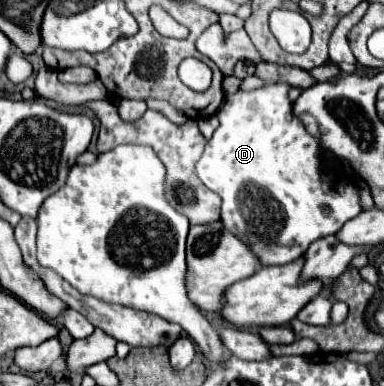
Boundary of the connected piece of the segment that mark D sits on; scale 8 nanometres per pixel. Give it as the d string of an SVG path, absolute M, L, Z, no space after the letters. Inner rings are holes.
M274 83L264 85L256 91L238 91L234 95L226 95L222 107L216 113L220 127L208 141L204 155L196 165L200 181L222 197L224 227L230 229L230 233L234 233L238 239L242 239L242 243L252 247L262 267L296 261L306 253L312 241L338 233L346 221L362 211L358 191L354 191L350 177L322 177L322 161L326 161L326 157L322 155L322 145L318 143L318 139L308 135L302 123L292 115L288 89L290 87L286 83ZM322 205L328 205L330 213L324 213Z

